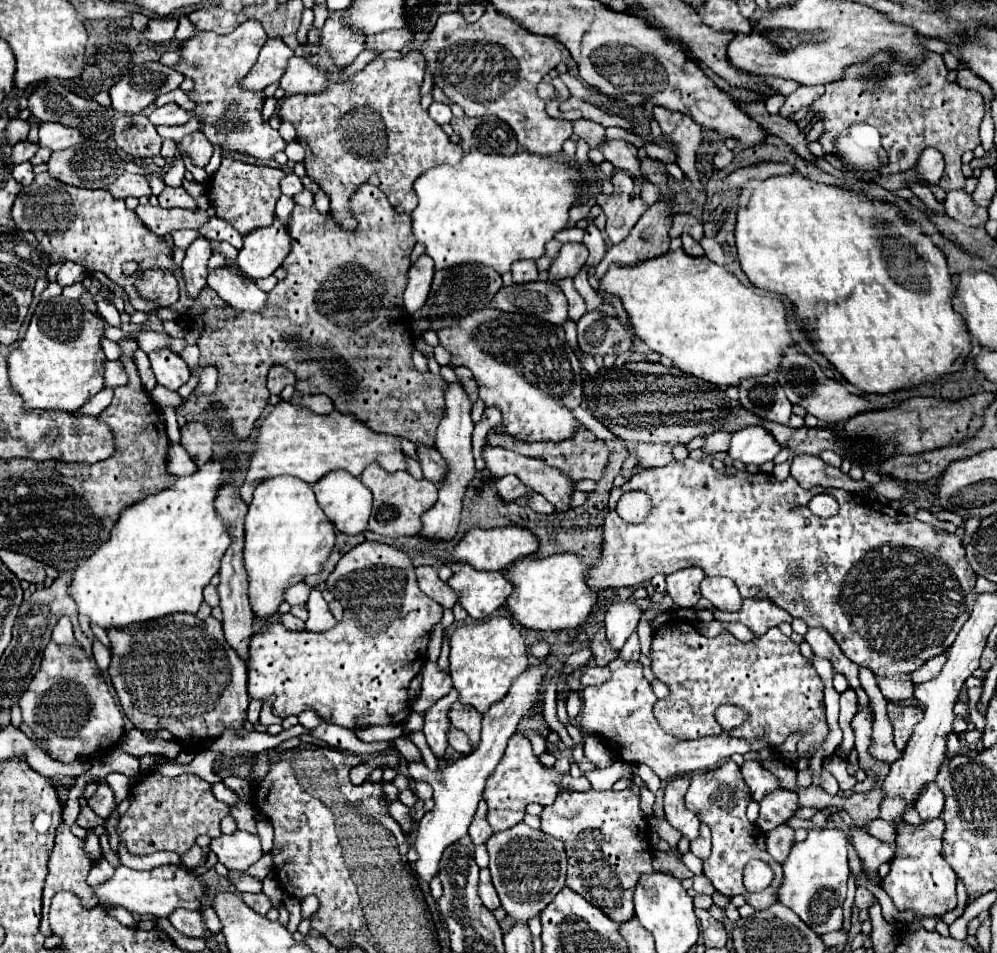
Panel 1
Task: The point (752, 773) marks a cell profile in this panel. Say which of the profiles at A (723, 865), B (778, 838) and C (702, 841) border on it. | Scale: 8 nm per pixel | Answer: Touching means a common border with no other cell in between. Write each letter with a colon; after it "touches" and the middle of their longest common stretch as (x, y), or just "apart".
A: touches (745, 782)
B: apart
C: apart

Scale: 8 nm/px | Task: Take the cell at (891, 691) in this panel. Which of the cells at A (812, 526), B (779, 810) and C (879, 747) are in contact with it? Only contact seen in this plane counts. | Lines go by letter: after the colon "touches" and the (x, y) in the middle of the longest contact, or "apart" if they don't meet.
A: touches (893, 676)
B: apart
C: touches (881, 691)

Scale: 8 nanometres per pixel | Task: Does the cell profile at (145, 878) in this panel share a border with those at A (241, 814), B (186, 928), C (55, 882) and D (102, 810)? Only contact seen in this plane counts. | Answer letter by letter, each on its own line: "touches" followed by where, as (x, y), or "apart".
A: apart
B: touches (182, 907)
C: touches (94, 895)
D: apart

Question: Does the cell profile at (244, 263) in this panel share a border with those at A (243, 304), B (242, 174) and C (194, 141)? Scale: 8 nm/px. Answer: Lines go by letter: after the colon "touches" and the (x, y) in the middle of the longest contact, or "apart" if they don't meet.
A: touches (242, 273)
B: touches (260, 227)
C: apart

